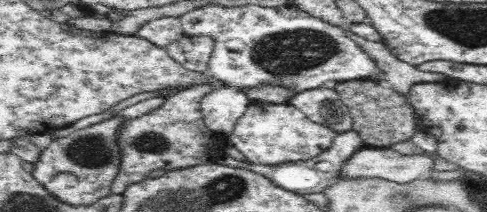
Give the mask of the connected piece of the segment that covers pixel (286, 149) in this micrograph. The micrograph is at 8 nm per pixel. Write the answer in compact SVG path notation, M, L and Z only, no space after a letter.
M251 101L246 111L236 120L228 141L250 163L274 165L309 160L326 151L336 135L330 127L310 121L297 107L289 103L267 104Z

